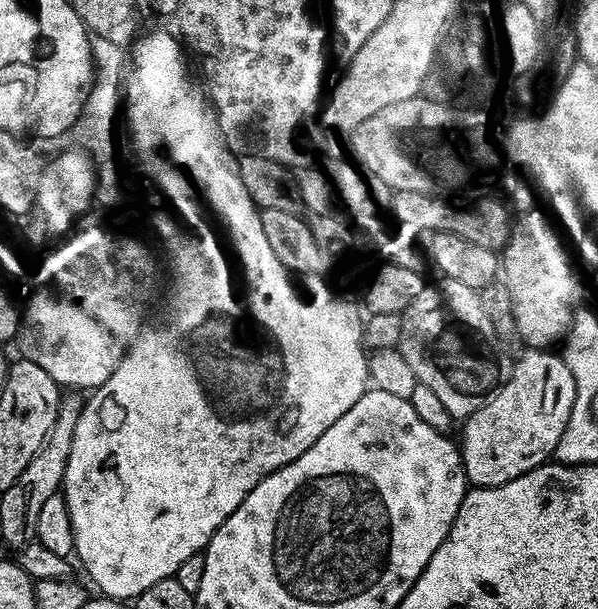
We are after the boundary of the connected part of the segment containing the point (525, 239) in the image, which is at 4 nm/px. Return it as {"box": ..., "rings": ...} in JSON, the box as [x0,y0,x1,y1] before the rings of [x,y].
{"box":[500,209,580,350],"rings":[[[530,209],[519,217],[517,214],[506,246],[500,250],[500,281],[508,287],[508,295],[512,295],[518,336],[523,346],[531,349],[549,350],[565,338],[574,318],[574,296],[580,293],[575,262],[570,262],[570,253],[558,234],[559,226],[555,225],[538,209]]]}

